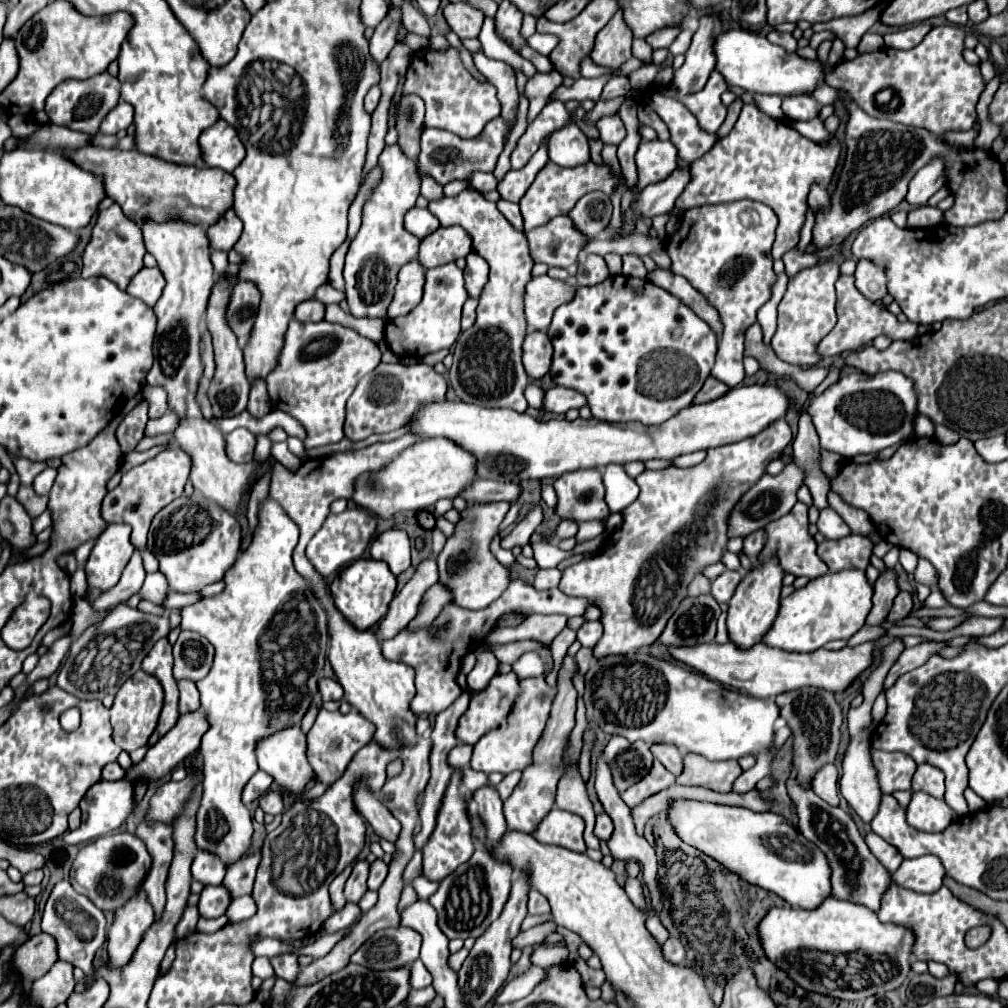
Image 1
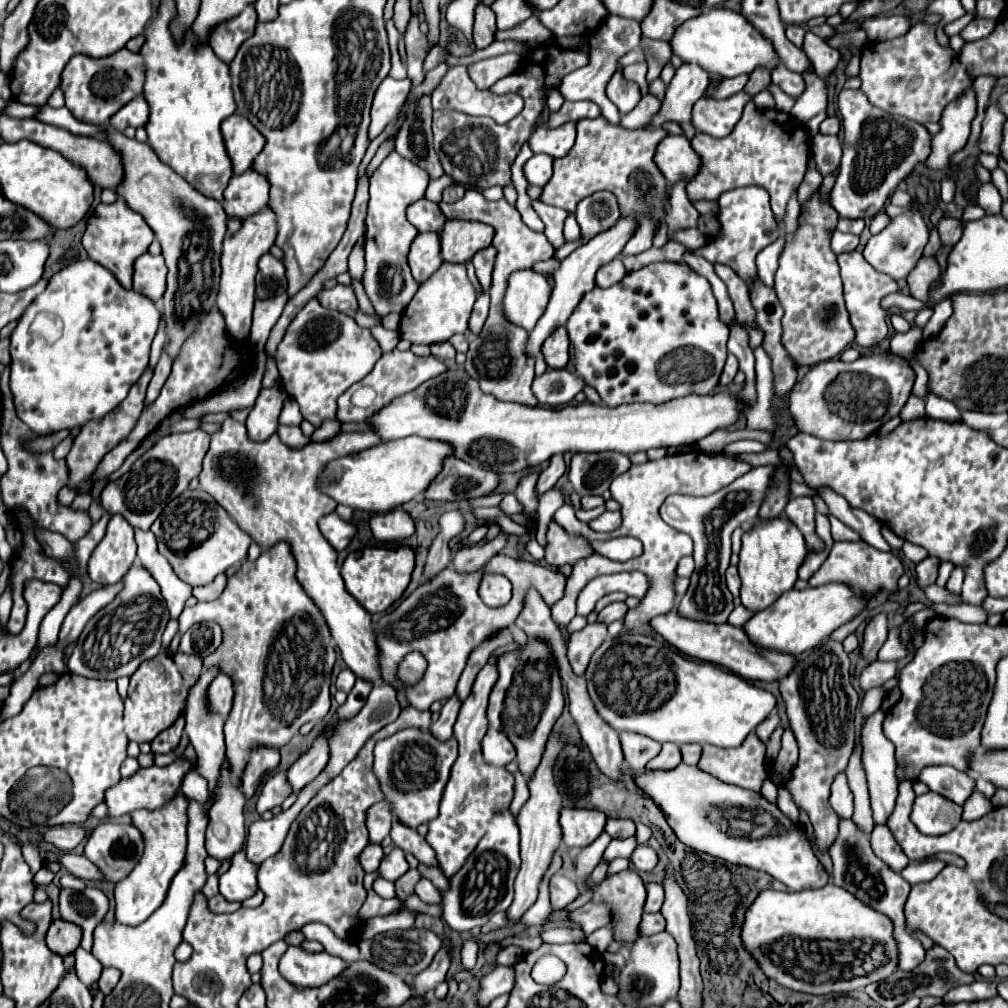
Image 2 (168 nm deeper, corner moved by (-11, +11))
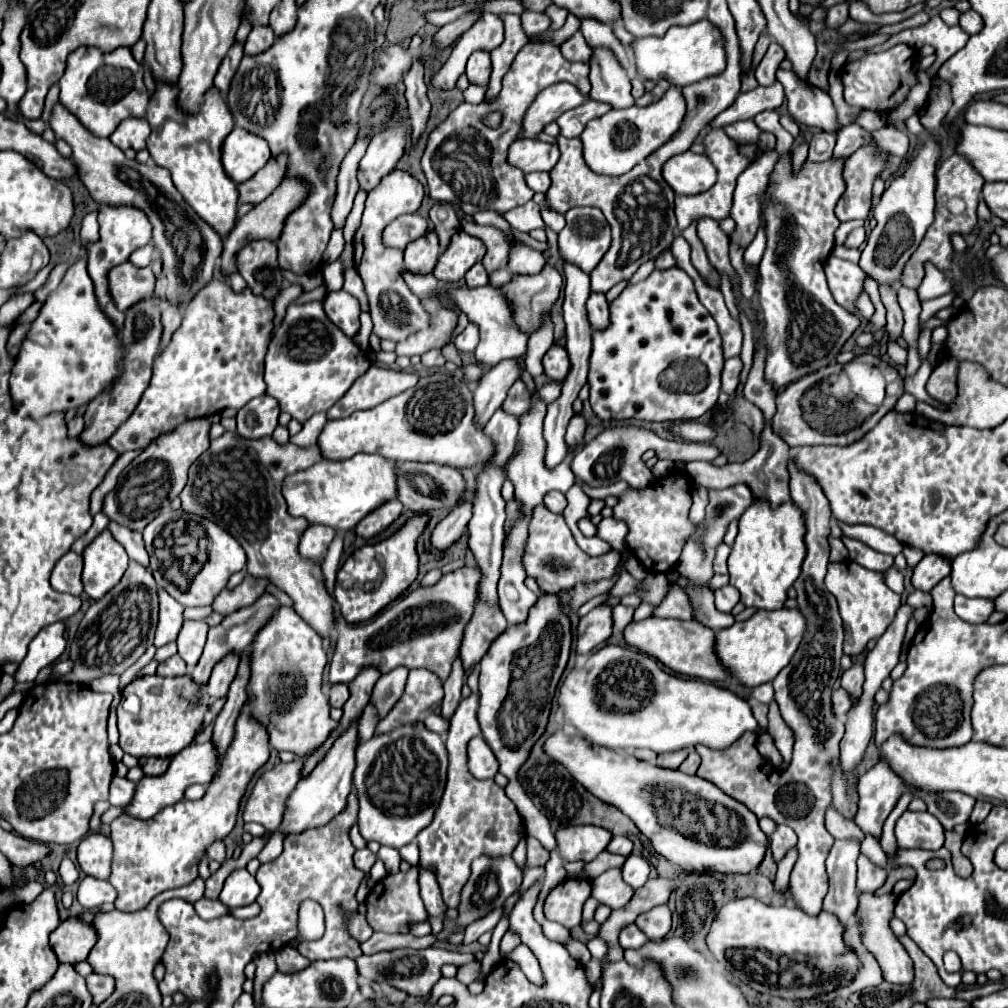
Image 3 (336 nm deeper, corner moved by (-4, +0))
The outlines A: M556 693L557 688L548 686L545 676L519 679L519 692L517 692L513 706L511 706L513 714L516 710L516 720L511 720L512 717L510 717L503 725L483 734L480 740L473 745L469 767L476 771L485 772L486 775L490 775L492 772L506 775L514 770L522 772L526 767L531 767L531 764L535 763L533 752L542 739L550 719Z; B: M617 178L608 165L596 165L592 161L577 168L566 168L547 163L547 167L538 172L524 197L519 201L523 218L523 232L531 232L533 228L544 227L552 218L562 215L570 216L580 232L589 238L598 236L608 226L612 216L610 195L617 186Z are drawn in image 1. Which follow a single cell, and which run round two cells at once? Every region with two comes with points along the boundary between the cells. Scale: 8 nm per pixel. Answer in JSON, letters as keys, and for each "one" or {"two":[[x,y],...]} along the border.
{"A":"one","B":{"two":[[609,195],[603,191],[590,191],[569,210],[568,214]]}}

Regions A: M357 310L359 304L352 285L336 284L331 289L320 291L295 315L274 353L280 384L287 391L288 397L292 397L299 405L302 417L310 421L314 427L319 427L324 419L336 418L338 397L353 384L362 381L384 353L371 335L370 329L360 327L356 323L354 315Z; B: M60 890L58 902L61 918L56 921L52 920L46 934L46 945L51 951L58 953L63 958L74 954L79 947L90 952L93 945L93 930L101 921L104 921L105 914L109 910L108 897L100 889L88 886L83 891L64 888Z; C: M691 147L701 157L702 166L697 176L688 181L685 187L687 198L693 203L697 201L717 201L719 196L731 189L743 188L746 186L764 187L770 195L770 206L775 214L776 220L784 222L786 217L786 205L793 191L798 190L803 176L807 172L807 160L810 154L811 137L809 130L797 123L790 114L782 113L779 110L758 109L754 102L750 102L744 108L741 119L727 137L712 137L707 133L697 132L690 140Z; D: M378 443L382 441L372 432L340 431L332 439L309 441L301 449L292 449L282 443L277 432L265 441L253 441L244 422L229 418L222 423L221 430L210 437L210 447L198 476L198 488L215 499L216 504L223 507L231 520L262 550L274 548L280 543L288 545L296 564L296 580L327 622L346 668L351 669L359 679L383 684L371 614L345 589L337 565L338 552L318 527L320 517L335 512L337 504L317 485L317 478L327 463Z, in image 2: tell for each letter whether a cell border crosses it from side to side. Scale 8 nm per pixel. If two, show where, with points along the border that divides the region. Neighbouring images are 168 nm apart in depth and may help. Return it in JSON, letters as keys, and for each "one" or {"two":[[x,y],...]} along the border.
{"A":{"two":[[317,296],[318,301],[326,308],[339,310],[353,318]]},"B":{"two":[[61,918],[74,922],[82,929],[80,946]]},"C":"one","D":"one"}

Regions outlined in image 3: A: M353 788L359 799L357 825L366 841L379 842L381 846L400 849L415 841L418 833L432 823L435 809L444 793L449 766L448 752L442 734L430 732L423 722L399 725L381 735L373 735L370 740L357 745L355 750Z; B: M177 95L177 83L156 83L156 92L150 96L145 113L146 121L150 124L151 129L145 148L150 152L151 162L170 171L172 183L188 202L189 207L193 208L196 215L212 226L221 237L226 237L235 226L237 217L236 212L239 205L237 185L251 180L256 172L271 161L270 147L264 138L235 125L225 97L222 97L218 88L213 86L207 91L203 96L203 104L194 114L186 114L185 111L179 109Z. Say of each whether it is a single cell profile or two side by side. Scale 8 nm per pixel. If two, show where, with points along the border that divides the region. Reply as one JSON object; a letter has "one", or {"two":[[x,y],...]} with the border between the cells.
{"A":"one","B":{"two":[[235,125],[221,143],[220,163],[225,173],[237,184]]}}

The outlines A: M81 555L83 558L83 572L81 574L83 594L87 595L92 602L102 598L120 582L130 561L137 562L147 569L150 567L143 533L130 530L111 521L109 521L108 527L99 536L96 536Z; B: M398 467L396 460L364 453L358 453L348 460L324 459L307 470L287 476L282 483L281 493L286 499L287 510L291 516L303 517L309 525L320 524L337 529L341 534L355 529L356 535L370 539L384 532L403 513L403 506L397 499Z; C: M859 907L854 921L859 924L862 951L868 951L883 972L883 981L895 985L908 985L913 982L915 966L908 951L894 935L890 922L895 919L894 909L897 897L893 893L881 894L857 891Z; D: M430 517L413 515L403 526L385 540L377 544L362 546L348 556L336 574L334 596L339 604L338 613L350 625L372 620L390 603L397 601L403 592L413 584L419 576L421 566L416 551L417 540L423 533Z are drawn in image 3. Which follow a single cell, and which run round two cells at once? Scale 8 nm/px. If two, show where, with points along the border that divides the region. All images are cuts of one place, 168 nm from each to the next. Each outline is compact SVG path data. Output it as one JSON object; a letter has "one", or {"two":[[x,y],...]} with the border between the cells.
{"A":{"two":[[107,527],[120,544],[131,560]]},"B":{"two":[[396,499],[390,499],[382,503],[366,515],[355,528]]},"C":"one","D":"one"}

